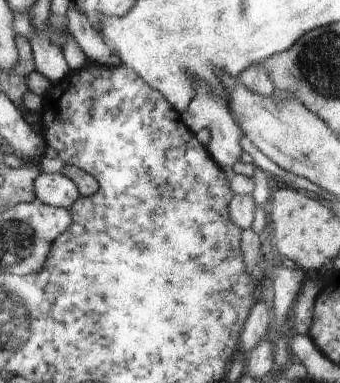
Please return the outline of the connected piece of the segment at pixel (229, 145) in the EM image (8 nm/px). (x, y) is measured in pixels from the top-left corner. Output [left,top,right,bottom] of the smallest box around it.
[181,82,243,167]

